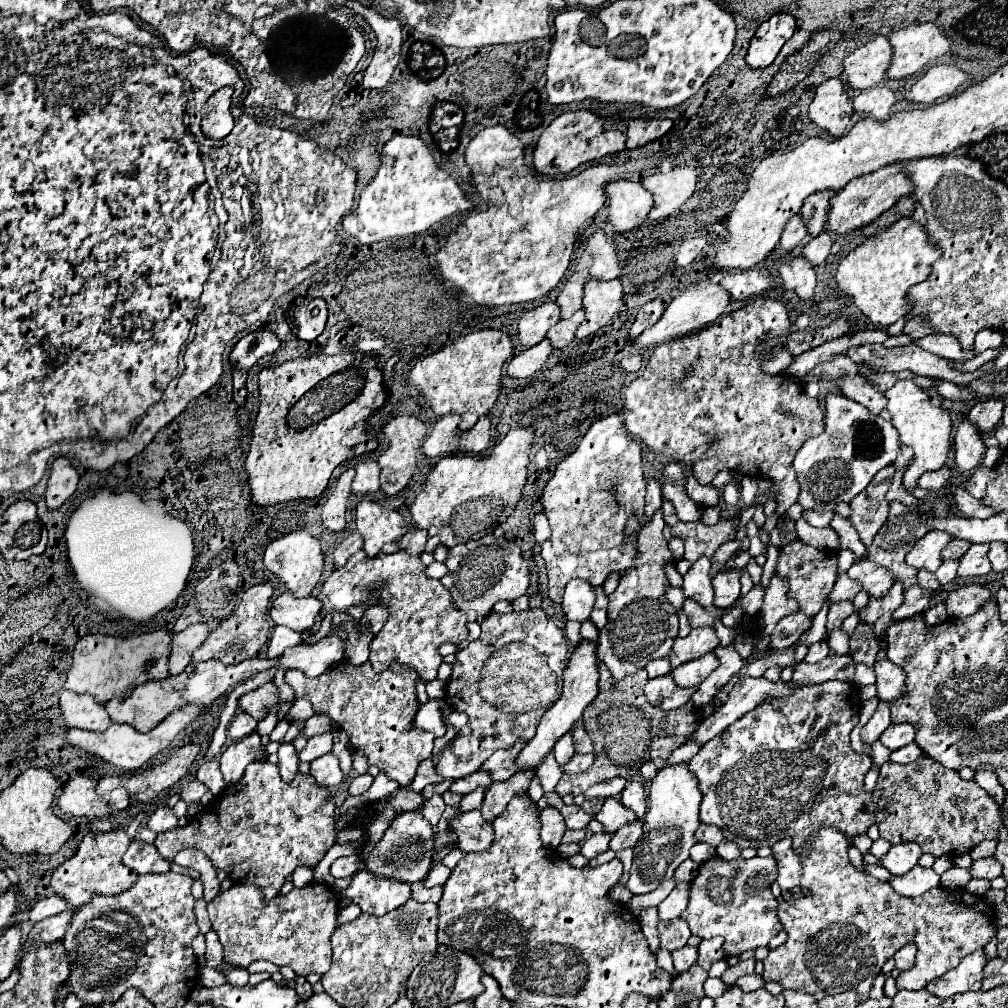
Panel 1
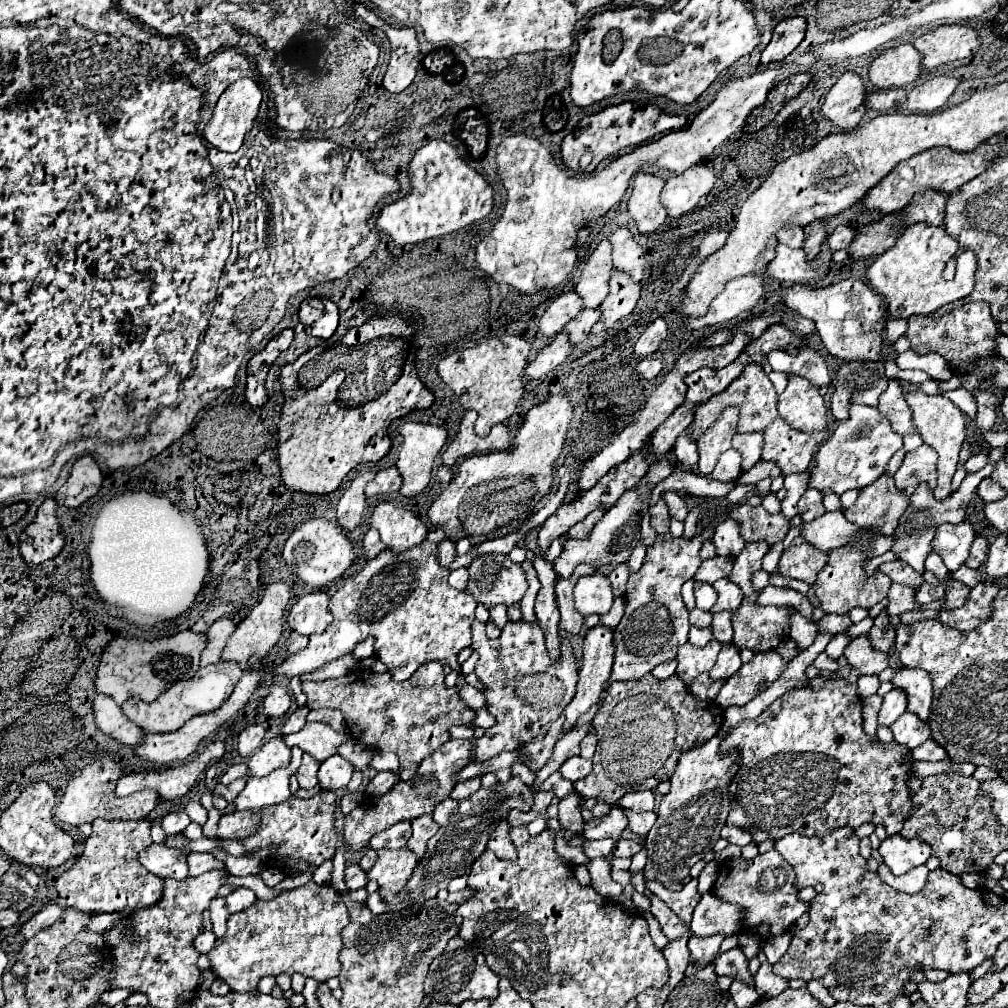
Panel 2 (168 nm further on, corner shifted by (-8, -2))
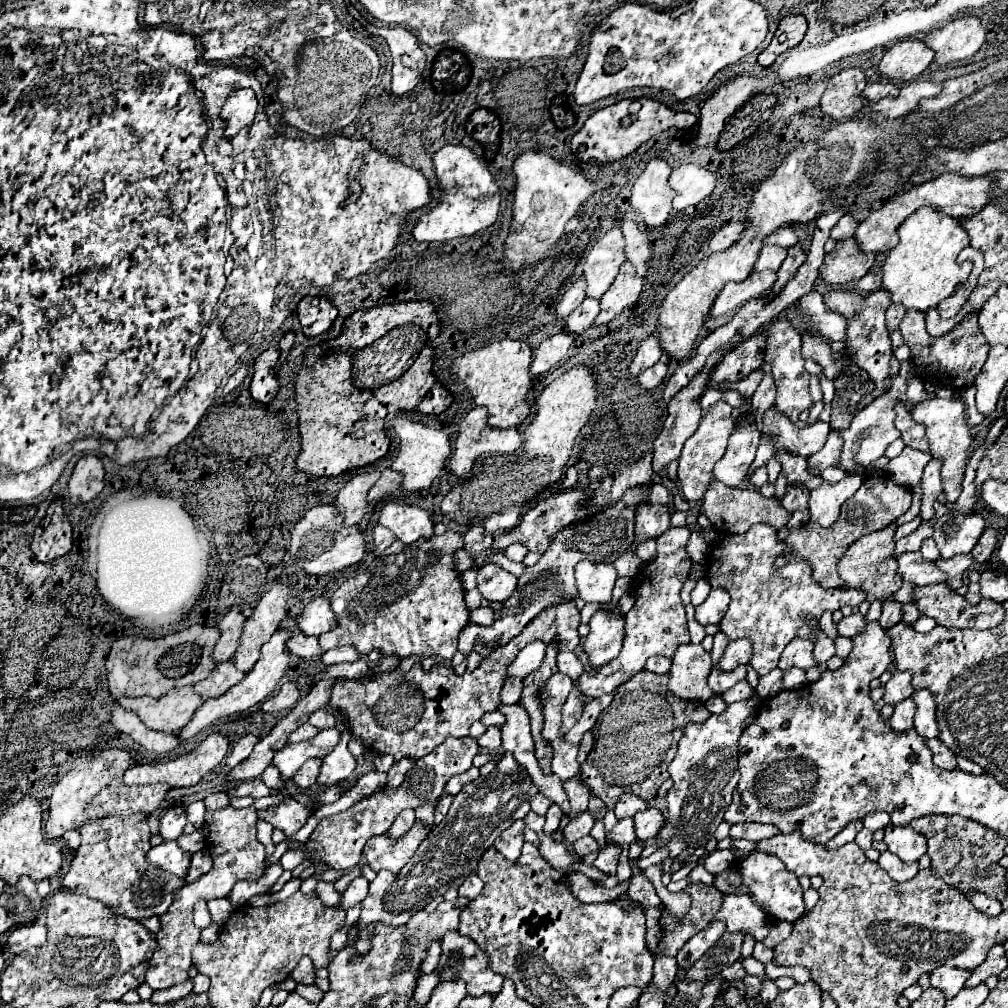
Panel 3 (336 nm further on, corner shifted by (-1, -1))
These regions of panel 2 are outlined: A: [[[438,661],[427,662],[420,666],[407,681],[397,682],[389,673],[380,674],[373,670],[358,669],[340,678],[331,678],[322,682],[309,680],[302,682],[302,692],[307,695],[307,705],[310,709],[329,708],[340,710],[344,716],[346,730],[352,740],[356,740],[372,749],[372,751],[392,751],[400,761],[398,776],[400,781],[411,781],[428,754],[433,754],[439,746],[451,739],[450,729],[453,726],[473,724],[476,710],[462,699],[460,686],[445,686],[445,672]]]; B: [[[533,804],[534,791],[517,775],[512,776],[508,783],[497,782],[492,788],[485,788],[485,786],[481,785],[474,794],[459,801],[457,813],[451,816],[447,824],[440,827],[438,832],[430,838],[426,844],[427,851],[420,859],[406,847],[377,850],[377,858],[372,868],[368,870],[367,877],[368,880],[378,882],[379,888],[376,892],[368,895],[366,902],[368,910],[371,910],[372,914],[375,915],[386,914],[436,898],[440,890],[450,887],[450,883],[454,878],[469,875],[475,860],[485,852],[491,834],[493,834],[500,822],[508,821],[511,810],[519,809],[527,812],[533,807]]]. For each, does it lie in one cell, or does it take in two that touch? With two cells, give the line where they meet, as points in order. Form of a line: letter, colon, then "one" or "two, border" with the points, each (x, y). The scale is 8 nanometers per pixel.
A: one
B: two, border (418, 859), (405, 886), (392, 900), (383, 900), (379, 896), (378, 889)

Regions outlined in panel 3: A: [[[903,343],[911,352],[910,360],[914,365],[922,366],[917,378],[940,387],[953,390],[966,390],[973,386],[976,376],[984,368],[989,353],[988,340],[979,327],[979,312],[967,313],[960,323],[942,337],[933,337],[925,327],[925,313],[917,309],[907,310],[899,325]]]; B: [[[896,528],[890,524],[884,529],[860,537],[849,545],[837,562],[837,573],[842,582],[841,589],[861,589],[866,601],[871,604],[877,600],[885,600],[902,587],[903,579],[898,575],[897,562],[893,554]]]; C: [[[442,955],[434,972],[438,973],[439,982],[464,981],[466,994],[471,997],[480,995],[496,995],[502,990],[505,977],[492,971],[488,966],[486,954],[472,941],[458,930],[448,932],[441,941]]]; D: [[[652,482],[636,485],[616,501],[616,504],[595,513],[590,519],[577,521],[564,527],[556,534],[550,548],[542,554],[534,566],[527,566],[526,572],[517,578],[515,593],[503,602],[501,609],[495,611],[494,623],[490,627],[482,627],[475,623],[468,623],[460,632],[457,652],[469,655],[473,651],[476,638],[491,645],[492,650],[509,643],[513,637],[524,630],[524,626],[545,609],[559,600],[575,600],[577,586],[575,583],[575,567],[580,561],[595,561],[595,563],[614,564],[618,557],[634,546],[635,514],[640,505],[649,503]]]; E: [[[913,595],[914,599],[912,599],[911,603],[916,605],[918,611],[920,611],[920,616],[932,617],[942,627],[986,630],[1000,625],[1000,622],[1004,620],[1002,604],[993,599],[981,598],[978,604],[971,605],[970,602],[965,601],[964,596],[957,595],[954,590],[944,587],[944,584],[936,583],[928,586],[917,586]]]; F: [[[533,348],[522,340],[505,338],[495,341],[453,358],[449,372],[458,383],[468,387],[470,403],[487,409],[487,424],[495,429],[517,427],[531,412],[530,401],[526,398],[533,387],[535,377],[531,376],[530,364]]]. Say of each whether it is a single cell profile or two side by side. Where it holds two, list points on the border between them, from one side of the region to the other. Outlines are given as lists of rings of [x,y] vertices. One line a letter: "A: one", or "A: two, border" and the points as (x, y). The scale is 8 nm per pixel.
A: one
B: one
C: one
D: one
E: one
F: one

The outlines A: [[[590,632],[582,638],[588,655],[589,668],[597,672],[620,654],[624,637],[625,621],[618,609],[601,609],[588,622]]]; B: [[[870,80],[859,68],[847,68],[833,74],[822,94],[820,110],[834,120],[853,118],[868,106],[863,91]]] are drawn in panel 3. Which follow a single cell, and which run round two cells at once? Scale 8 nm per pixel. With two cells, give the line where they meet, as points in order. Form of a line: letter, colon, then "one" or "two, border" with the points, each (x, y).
A: one
B: one

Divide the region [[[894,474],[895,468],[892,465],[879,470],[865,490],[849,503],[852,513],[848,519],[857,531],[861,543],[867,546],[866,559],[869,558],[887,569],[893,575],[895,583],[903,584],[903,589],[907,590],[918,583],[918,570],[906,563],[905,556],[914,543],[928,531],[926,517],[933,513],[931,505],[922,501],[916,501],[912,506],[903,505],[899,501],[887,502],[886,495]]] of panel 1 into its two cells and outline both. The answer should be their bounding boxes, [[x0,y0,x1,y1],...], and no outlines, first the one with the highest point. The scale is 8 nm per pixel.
[[848,465,895,546],[866,501,932,589]]

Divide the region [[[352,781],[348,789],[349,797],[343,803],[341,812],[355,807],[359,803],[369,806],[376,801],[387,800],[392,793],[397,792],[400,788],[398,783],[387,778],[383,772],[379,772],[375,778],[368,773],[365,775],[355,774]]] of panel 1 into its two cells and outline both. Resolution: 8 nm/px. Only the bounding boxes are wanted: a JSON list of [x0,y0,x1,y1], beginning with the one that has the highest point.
[[341,772,400,812],[348,773,374,797]]

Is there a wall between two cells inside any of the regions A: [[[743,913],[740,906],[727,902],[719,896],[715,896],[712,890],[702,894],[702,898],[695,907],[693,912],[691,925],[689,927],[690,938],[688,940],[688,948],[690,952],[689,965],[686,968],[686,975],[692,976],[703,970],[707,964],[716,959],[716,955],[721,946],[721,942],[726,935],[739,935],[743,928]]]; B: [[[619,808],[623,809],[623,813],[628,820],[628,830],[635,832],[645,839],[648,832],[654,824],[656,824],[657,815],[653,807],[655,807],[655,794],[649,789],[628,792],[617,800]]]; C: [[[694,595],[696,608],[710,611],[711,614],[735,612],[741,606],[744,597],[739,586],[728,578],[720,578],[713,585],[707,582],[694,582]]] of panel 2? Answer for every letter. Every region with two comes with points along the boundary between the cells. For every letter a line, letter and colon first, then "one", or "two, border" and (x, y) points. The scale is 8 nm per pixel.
A: two, border (690, 934), (701, 936), (711, 935), (715, 932), (726, 934)
B: two, border (623, 809), (638, 811), (652, 811)
C: two, border (712, 585), (717, 598), (709, 608), (710, 610)

